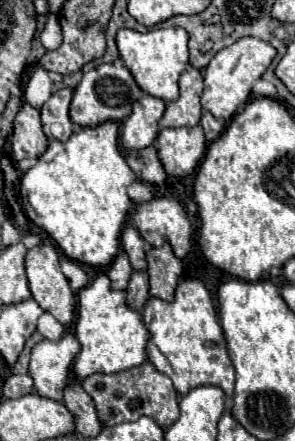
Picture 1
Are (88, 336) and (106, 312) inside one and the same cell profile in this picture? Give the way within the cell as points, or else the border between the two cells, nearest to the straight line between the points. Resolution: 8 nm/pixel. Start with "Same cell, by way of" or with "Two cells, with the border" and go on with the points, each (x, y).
Same cell, by way of (107, 333), (112, 313)

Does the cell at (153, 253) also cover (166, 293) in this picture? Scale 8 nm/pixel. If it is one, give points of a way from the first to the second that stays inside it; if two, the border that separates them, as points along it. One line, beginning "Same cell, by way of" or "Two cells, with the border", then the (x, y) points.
Same cell, by way of (155, 274)

